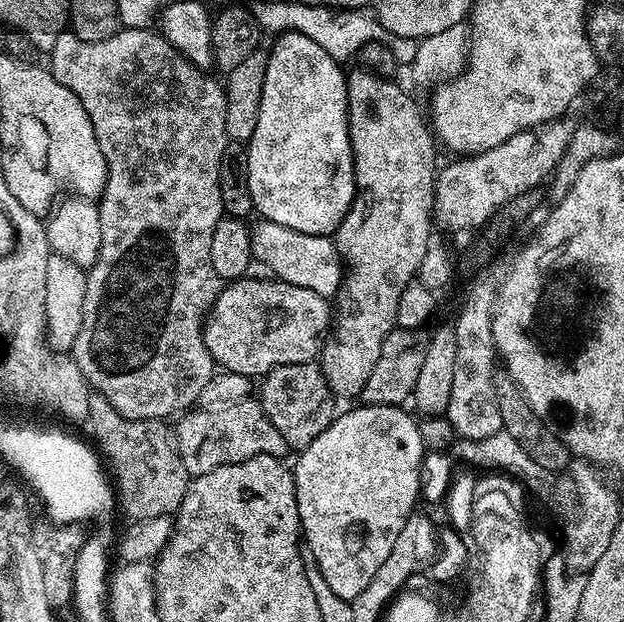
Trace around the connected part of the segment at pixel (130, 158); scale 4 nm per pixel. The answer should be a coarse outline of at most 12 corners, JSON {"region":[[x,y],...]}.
{"region":[[148,26],[48,70],[107,161],[71,358],[200,400],[225,88]]}

